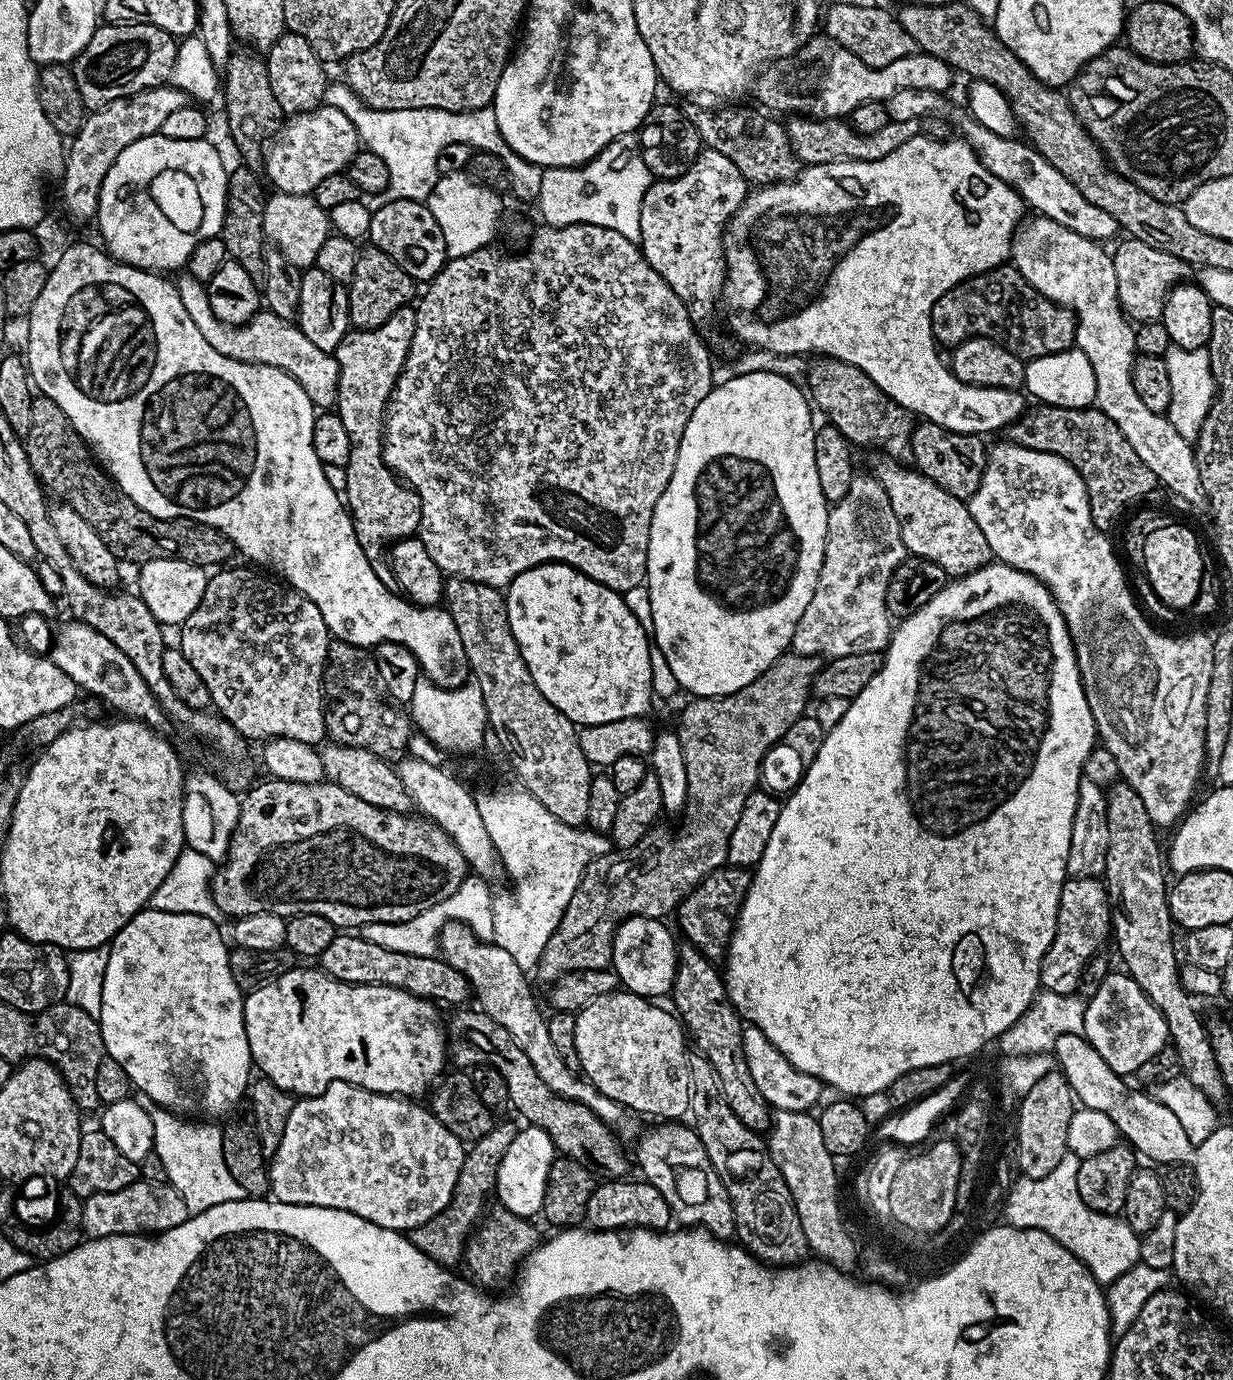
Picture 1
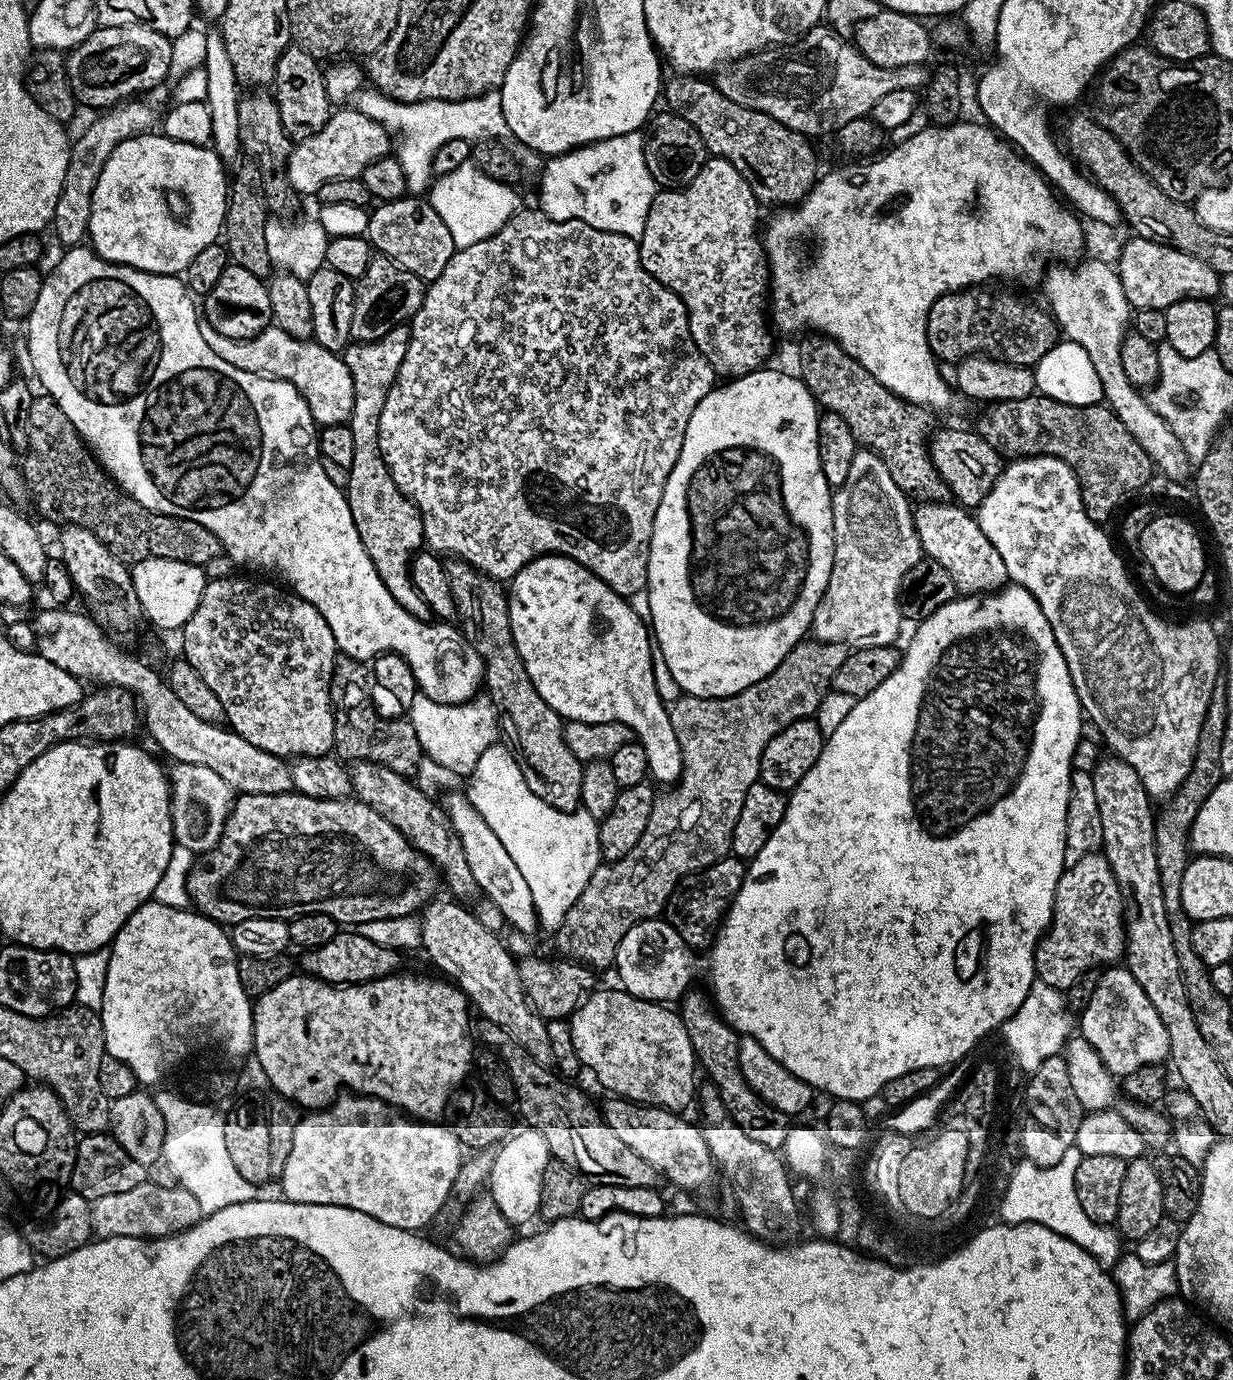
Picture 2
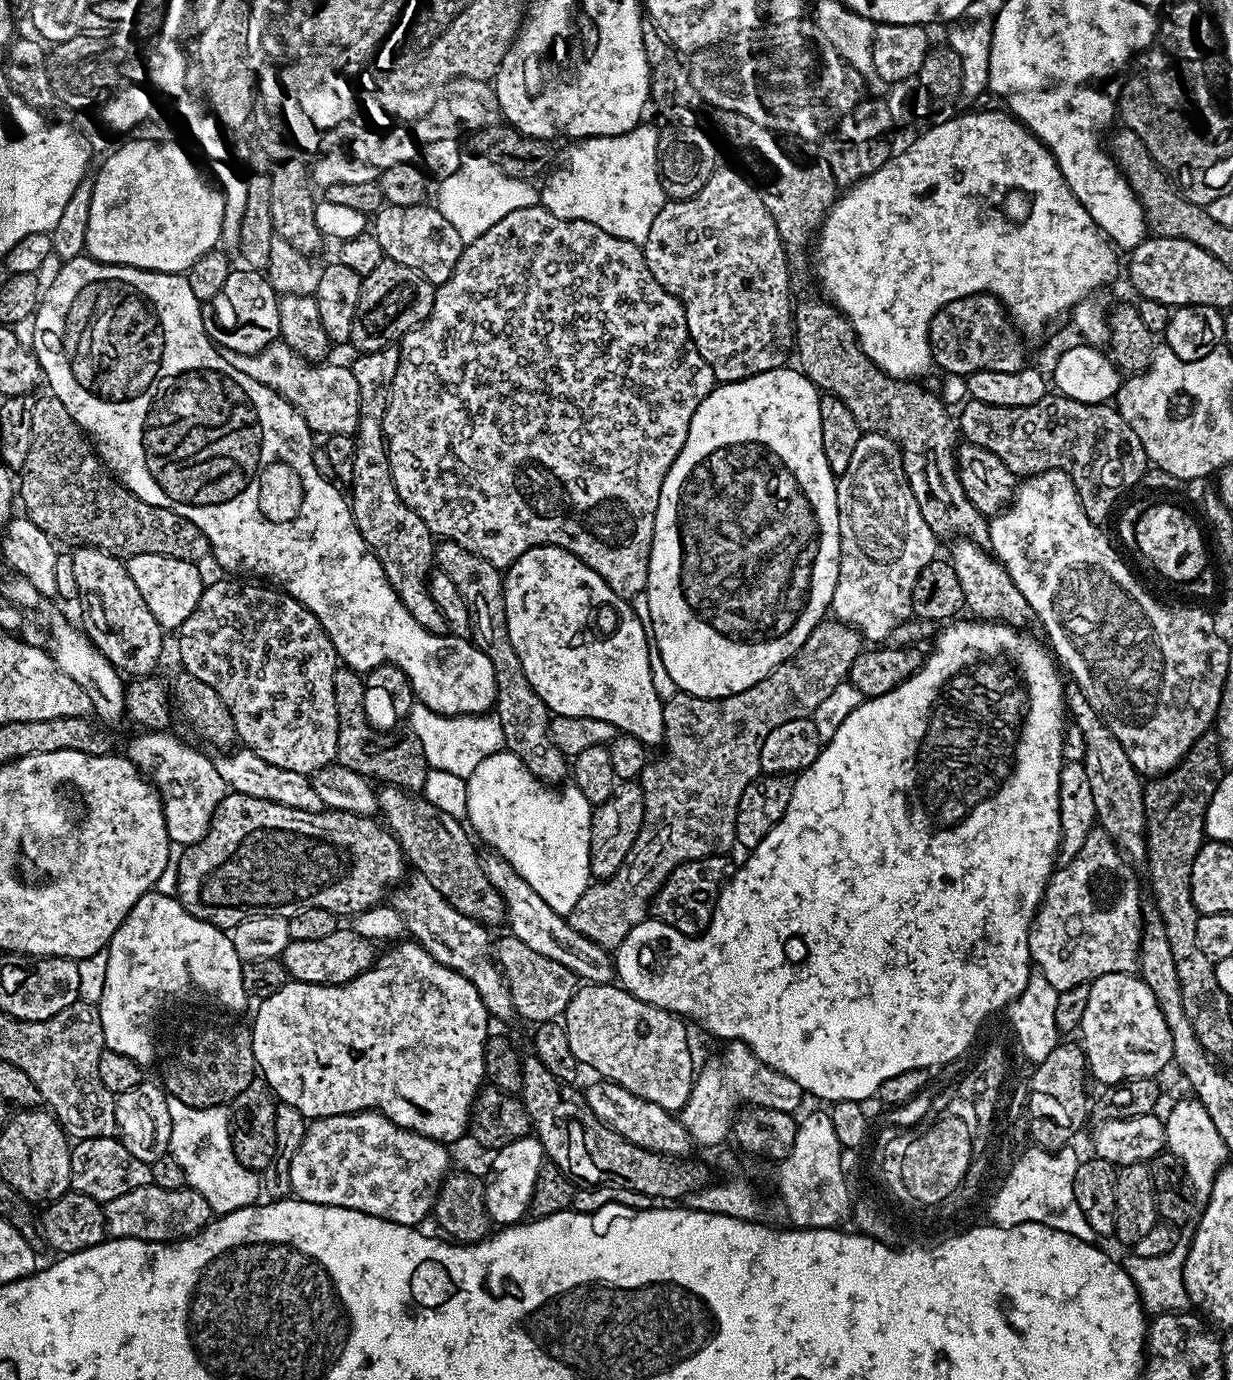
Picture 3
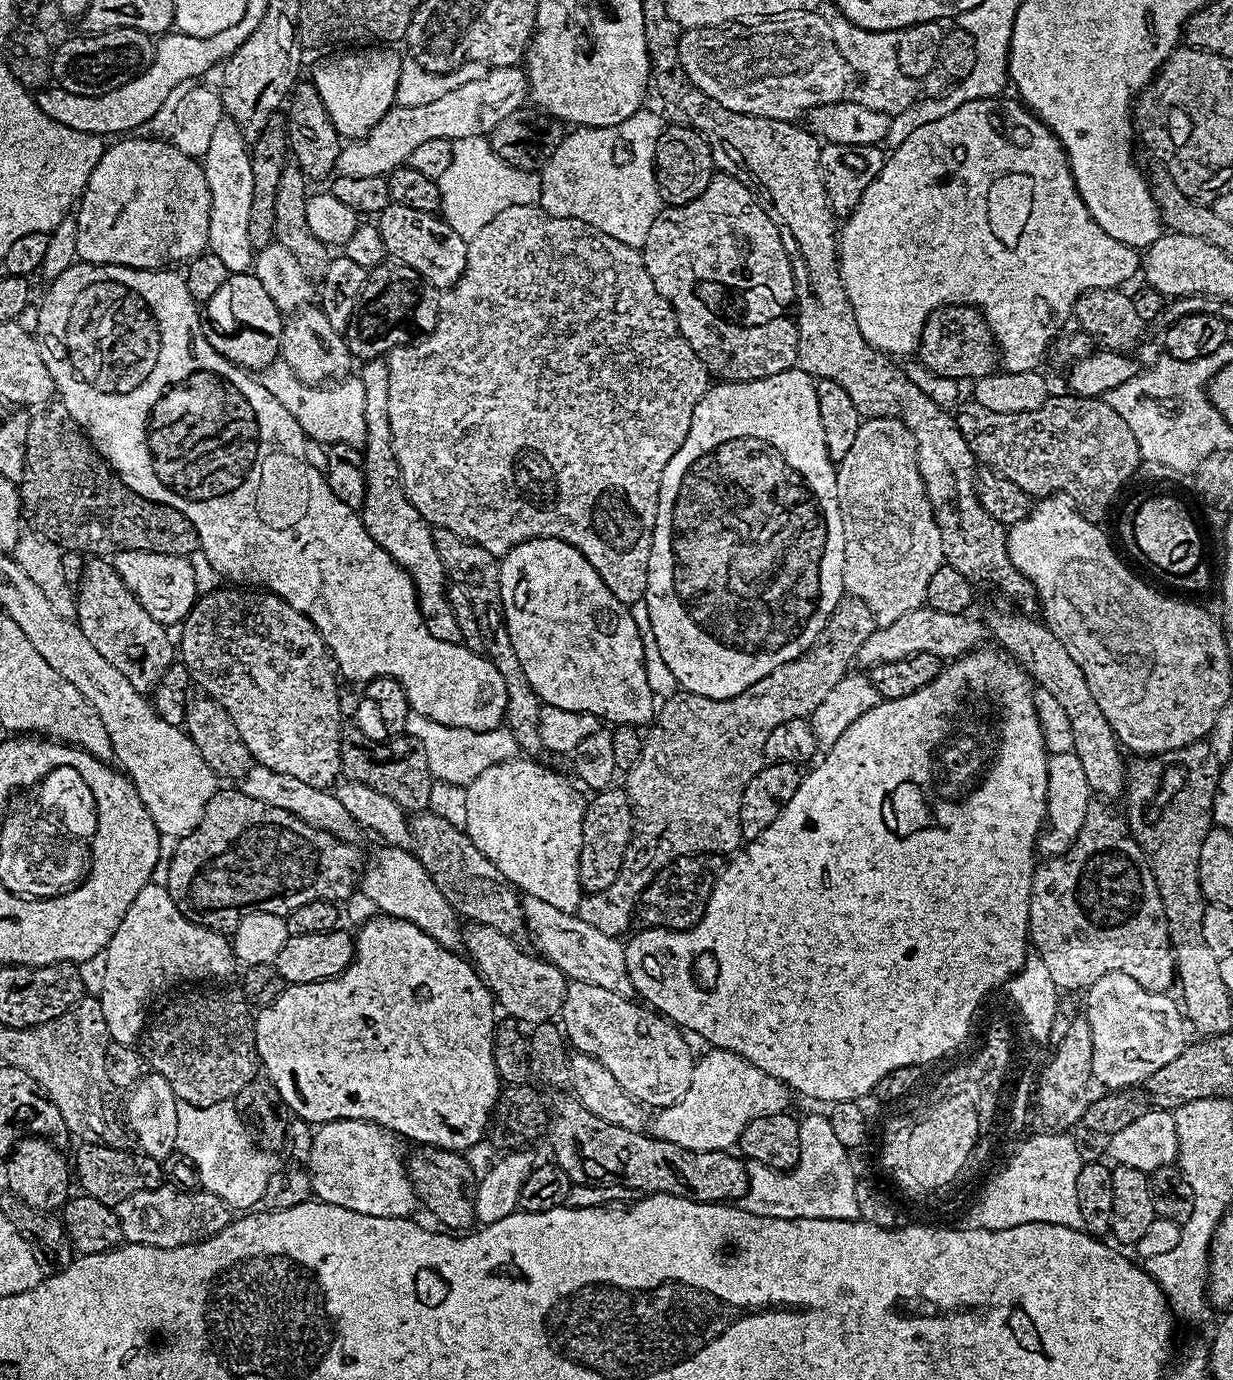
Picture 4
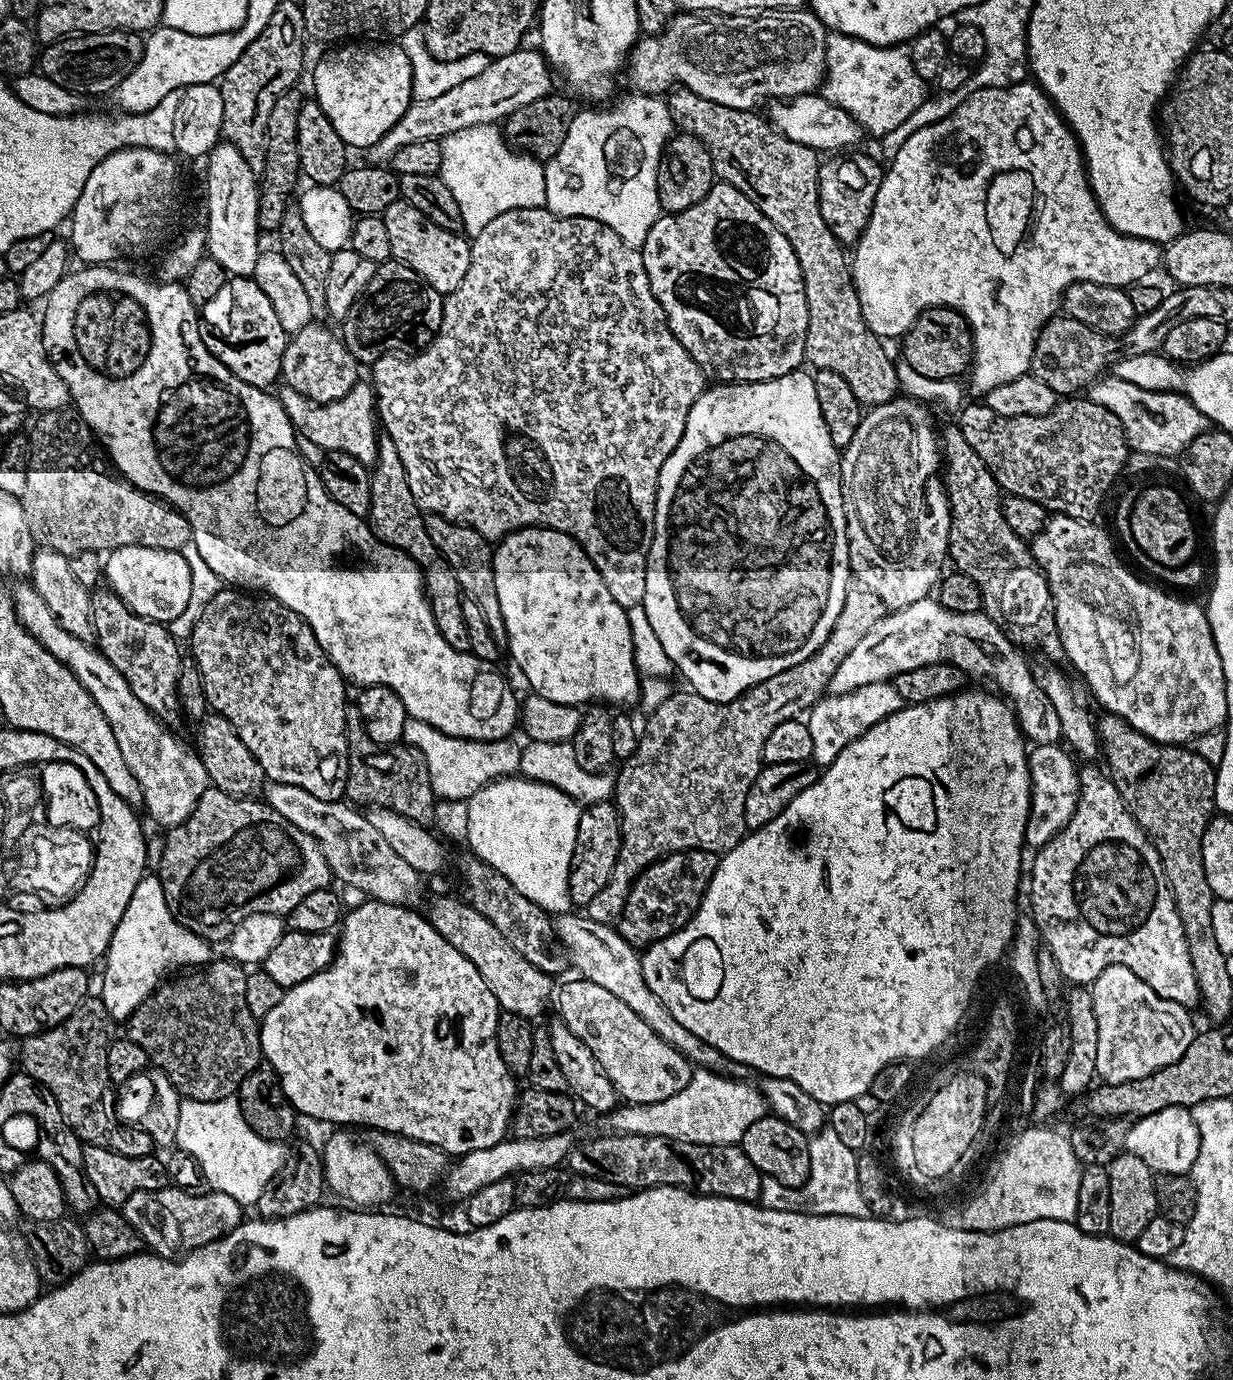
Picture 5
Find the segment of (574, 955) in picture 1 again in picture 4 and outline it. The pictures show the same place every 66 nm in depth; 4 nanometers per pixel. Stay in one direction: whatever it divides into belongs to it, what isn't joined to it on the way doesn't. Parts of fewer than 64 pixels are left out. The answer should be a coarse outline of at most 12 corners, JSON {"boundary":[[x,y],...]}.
{"boundary":[[845,595],[805,652],[659,705],[628,772],[635,835],[581,899],[623,937],[679,856],[741,847],[766,738],[849,675],[877,626]]}

